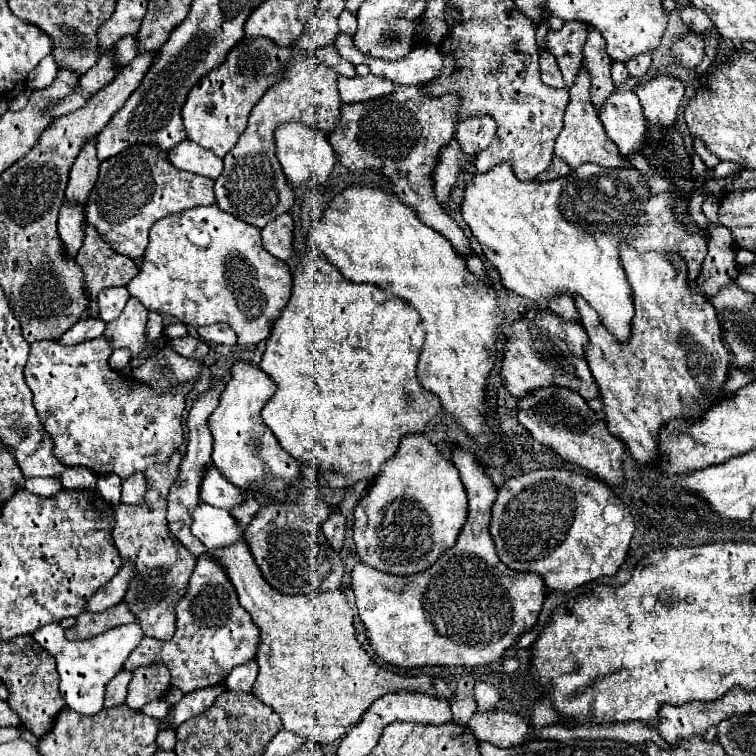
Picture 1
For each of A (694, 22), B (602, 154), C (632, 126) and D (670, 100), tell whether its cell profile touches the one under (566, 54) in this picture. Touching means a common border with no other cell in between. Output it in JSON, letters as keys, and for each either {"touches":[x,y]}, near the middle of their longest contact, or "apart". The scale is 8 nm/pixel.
{"A":"apart","B":{"touches":[575,77]},"C":"apart","D":"apart"}

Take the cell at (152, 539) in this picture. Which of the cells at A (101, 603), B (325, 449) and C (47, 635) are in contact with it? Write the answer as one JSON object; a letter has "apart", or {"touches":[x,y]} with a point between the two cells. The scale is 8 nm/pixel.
{"A":{"touches":[130,578]},"B":"apart","C":{"touches":[140,628]}}

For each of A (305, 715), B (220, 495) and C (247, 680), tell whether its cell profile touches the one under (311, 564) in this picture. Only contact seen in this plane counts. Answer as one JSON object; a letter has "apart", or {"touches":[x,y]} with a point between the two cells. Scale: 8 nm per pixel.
{"A":{"touches":[268,582]},"B":"apart","C":"apart"}

